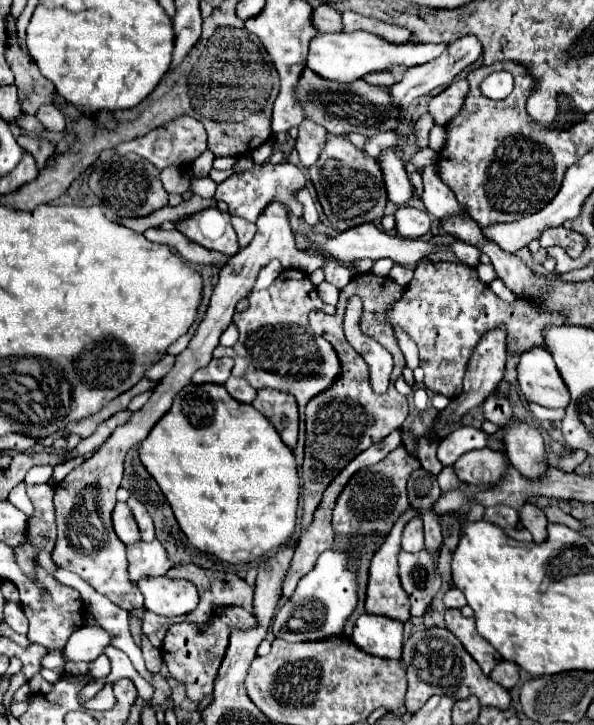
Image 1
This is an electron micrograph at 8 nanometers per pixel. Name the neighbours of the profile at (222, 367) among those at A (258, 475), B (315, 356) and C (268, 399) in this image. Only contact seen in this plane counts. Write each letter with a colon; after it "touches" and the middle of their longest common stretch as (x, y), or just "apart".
A: touches (208, 382)
B: touches (232, 362)
C: apart

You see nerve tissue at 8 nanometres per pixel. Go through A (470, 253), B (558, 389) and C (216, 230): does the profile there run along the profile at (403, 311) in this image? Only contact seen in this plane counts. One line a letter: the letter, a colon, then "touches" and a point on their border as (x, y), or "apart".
A: touches (465, 264)
B: touches (532, 347)
C: apart

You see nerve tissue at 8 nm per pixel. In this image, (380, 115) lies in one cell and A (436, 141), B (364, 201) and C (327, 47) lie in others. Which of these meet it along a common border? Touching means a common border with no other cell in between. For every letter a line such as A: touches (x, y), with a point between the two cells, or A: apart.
A: apart
B: touches (336, 134)
C: touches (331, 79)

